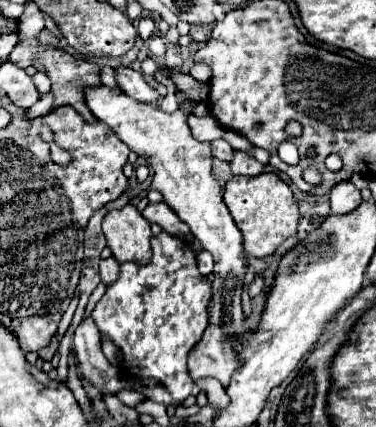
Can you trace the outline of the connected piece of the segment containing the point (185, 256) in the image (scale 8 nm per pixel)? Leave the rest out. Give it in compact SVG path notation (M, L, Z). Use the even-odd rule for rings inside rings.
M161 231L157 237L151 239L153 257L149 265L131 265L121 263L119 279L107 287L101 301L95 305L91 319L95 321L101 335L107 335L123 353L125 367L135 377L155 379L161 383L175 401L183 401L191 395L193 381L187 371L187 355L195 343L203 337L203 331L207 327L207 305L211 299L211 285L209 281L199 273L195 253L173 235L167 235Z

